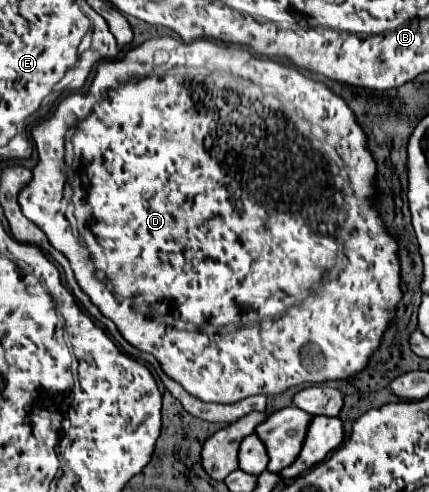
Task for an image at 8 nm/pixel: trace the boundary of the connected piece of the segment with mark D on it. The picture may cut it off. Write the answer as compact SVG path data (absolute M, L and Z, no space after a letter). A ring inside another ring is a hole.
M157 36L157 38L149 38L145 40L143 44L131 48L125 52L123 60L107 60L107 62L101 62L97 66L97 72L95 72L95 78L93 78L93 84L87 92L75 92L75 94L69 94L57 108L55 108L55 114L51 114L49 118L41 120L37 126L33 126L31 130L31 136L33 136L33 142L35 142L35 148L37 148L37 166L33 168L33 176L31 180L19 190L19 206L23 210L23 214L33 222L37 224L45 236L49 238L51 246L59 252L65 254L65 258L69 260L73 272L75 272L75 280L79 282L79 286L83 288L83 292L91 298L91 302L101 310L103 316L107 316L109 320L113 320L121 332L121 336L131 344L135 346L137 350L143 350L143 352L149 352L157 358L157 362L161 364L163 372L179 382L191 396L203 400L203 402L219 402L219 404L225 404L225 402L237 402L237 400L243 400L247 396L255 396L255 394L281 394L281 392L287 392L289 388L293 386L301 386L301 384L321 384L321 382L327 382L327 380L345 380L345 378L351 378L355 376L357 372L361 372L363 368L367 368L371 356L379 350L381 346L381 340L383 340L383 334L387 332L387 328L391 326L391 320L395 318L395 310L397 310L397 304L403 300L403 288L401 288L401 262L399 262L399 244L397 240L389 234L377 206L375 206L375 194L377 194L377 188L375 188L375 178L377 178L377 162L369 150L369 138L367 134L363 132L363 128L359 126L353 110L347 106L347 102L337 96L329 86L325 86L323 82L317 82L317 80L311 80L307 76L303 76L301 72L295 72L295 66L287 66L287 64L281 64L281 62L275 62L275 60L269 60L269 58L261 58L261 56L253 56L249 50L245 48L237 48L237 46L229 46L229 44L215 44L211 40L197 40L193 44L185 44L177 38L171 38L171 36ZM191 68L205 68L207 72L203 74L201 80L197 80L197 84L191 86ZM75 124L75 134L71 136L71 144L73 144L73 156L75 156L75 162L73 162L73 170L77 172L73 176L73 182L71 182L71 188L73 188L73 194L71 194L71 200L65 197L63 191L63 184L67 180L65 176L65 162L63 162L63 142L65 142L65 134L67 134L67 128L71 128ZM317 128L323 130L323 136L319 138L315 132ZM329 146L333 146L333 150L337 154L331 154L329 152ZM331 158L341 158L345 170L347 170L347 178L341 176L341 168L337 164L337 160L331 160ZM69 204L73 204L75 208L75 218L77 218L77 226L79 226L79 238L73 236L71 232L71 226L69 222L65 220L65 211ZM99 272L105 274L105 278L109 280L111 286L107 286L107 282L101 282L99 280Z

